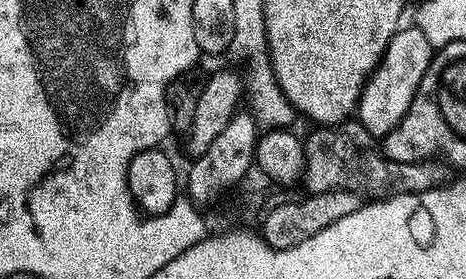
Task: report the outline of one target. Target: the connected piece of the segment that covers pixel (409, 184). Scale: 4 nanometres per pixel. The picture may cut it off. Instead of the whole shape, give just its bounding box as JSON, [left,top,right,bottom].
[300,121,448,201]

